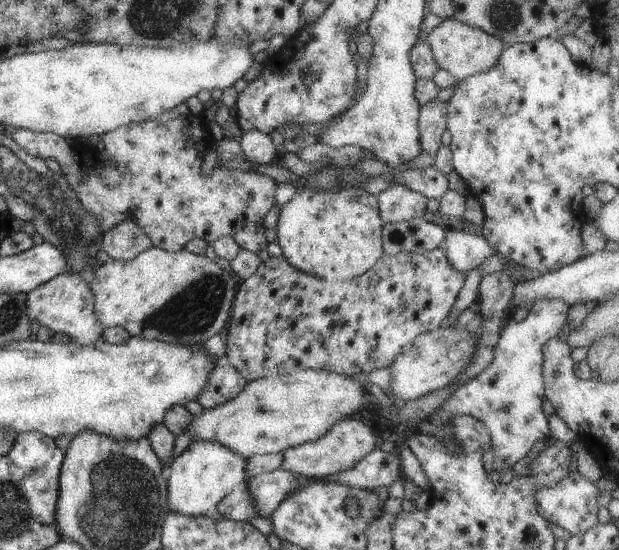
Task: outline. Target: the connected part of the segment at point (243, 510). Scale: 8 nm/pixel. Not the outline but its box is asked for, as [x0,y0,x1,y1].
[215,481,255,522]

